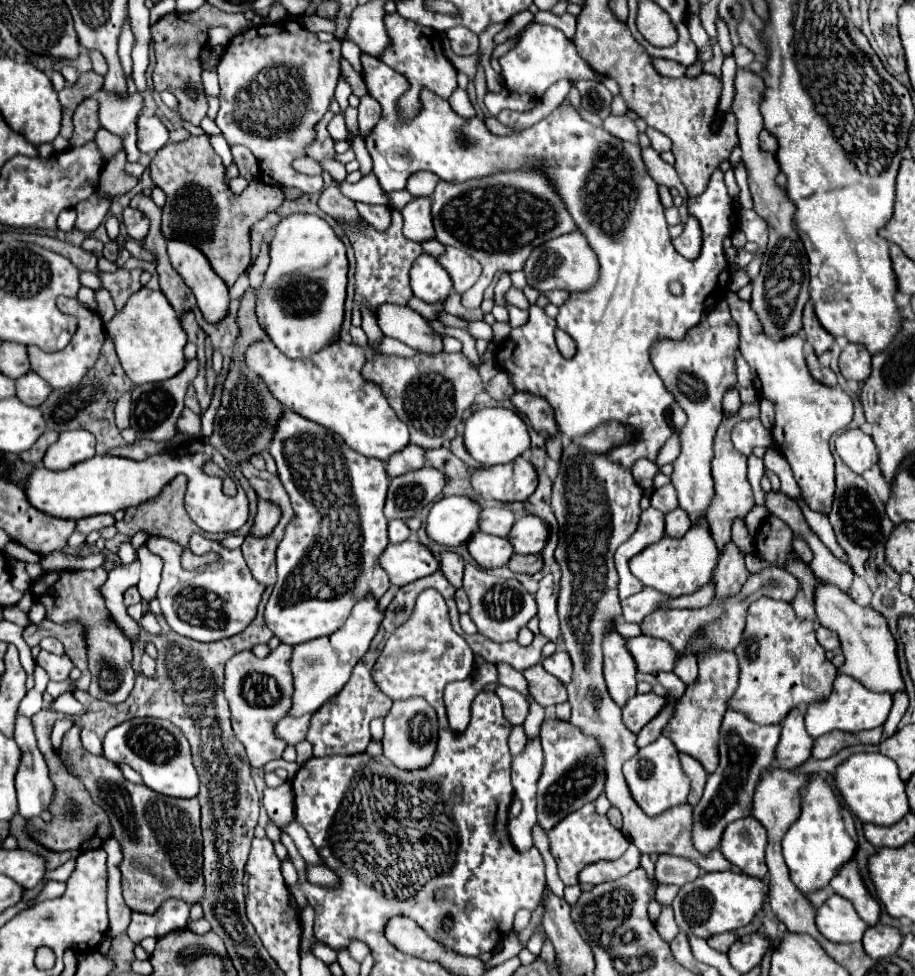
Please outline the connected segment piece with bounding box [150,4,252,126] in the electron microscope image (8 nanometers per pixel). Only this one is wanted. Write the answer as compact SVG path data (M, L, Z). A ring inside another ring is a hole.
M204 4L200 10L190 12L190 14L168 14L164 18L160 18L152 28L152 44L154 44L154 52L156 52L156 68L152 74L152 80L156 82L156 90L168 90L172 92L178 100L180 100L180 114L184 120L192 122L194 126L200 126L202 118L208 112L208 104L204 98L204 88L200 82L200 64L198 64L198 52L200 48L206 44L208 40L208 30L216 24L222 22L232 22L232 24L252 24L244 18L244 14L240 16L232 16L226 12L220 12L218 8L212 8L210 4Z

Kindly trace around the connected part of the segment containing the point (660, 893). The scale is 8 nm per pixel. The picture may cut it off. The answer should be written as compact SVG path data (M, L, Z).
M660 884L656 890L656 900L660 904L670 904L676 894L678 894L678 888L674 884Z

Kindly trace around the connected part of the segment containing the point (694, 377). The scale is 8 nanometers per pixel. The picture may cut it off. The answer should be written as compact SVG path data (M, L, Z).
M720 302L716 308L704 314L704 320L688 332L684 340L660 340L652 346L652 364L660 374L664 386L676 396L676 402L688 414L688 424L680 432L682 452L674 460L672 484L678 492L680 508L686 510L692 522L704 514L708 500L712 500L714 484L710 476L712 440L722 422L722 398L730 388L738 386L736 378L736 352L740 344L740 332L730 316L728 304Z

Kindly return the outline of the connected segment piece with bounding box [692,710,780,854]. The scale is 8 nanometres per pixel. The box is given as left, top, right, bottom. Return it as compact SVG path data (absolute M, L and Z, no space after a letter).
M728 710L720 728L720 764L714 774L708 776L704 796L694 808L694 844L702 854L708 854L718 846L724 828L736 820L750 816L752 794L758 776L772 766L774 748L780 738L780 726L758 726L744 714Z

